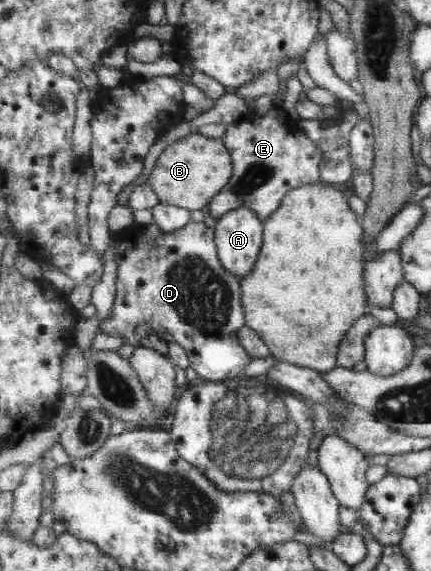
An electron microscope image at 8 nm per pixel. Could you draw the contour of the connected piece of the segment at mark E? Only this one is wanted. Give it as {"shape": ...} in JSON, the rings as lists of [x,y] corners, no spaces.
{"shape":[[[274,106],[272,111],[263,115],[255,110],[250,111],[245,119],[227,126],[222,138],[233,157],[233,176],[229,184],[210,202],[209,207],[202,210],[203,213],[208,213],[216,220],[228,211],[232,211],[230,206],[234,205],[237,208],[248,206],[256,210],[265,222],[271,213],[281,208],[283,199],[289,191],[304,185],[324,182],[321,176],[322,149],[305,134],[299,123],[296,123],[290,117],[290,113],[284,111],[282,107]]]}

